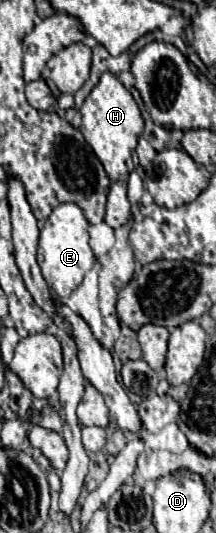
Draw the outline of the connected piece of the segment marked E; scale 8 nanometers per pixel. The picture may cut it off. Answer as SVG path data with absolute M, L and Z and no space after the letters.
M61 203L51 211L47 217L41 235L39 235L39 247L37 247L37 261L43 271L43 277L49 285L49 289L59 297L67 299L83 281L85 273L95 265L95 255L89 247L89 233L87 233L89 221L83 219L83 211L75 203Z

